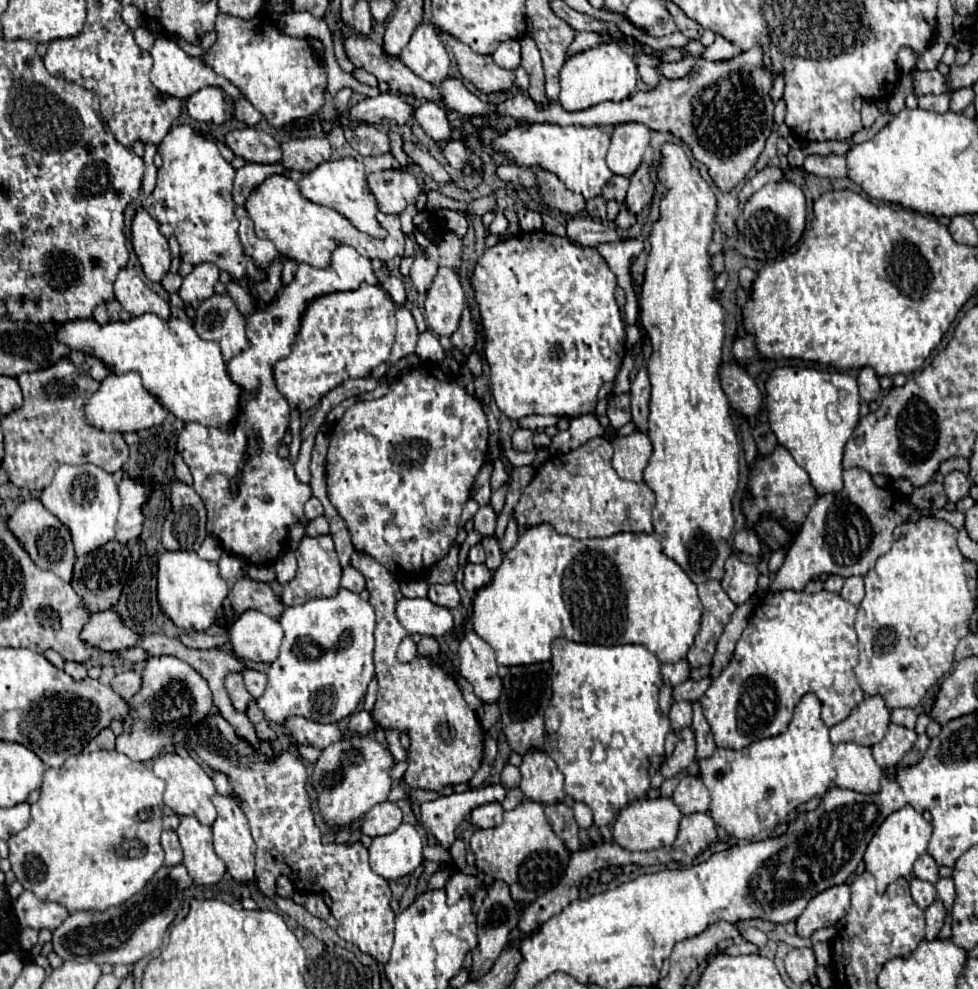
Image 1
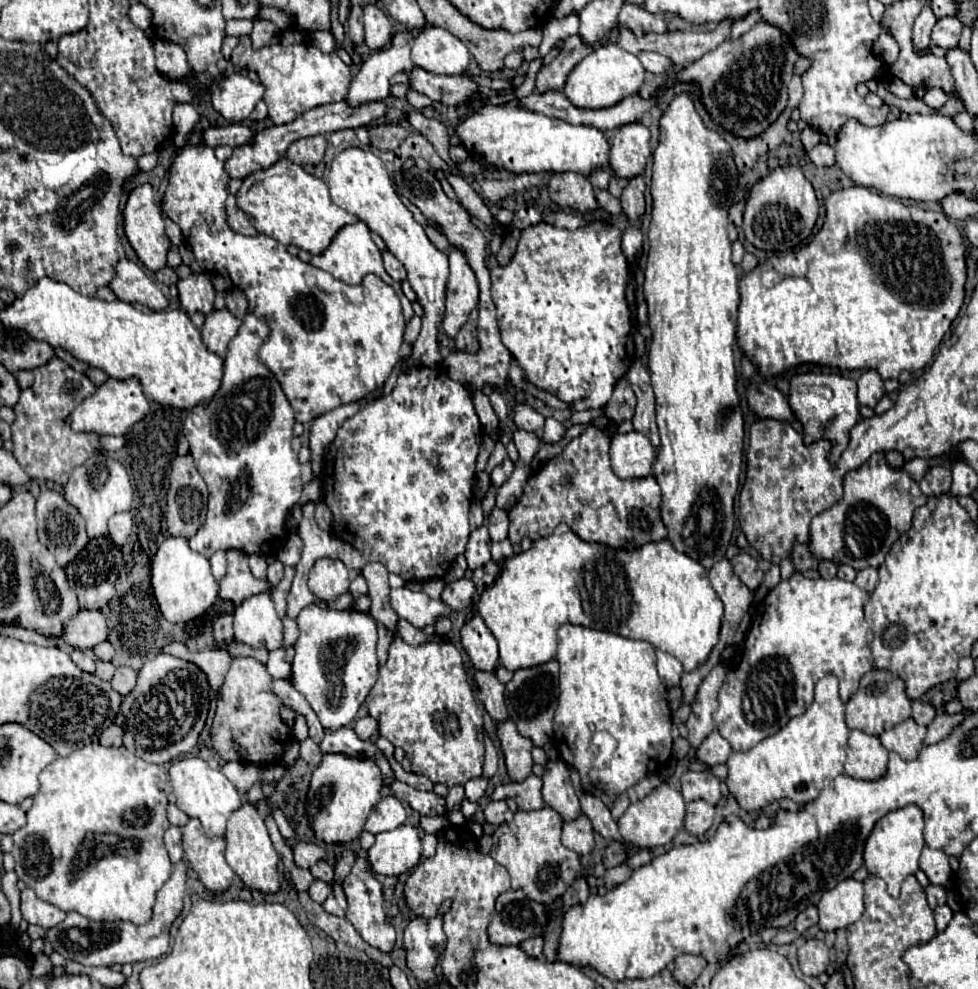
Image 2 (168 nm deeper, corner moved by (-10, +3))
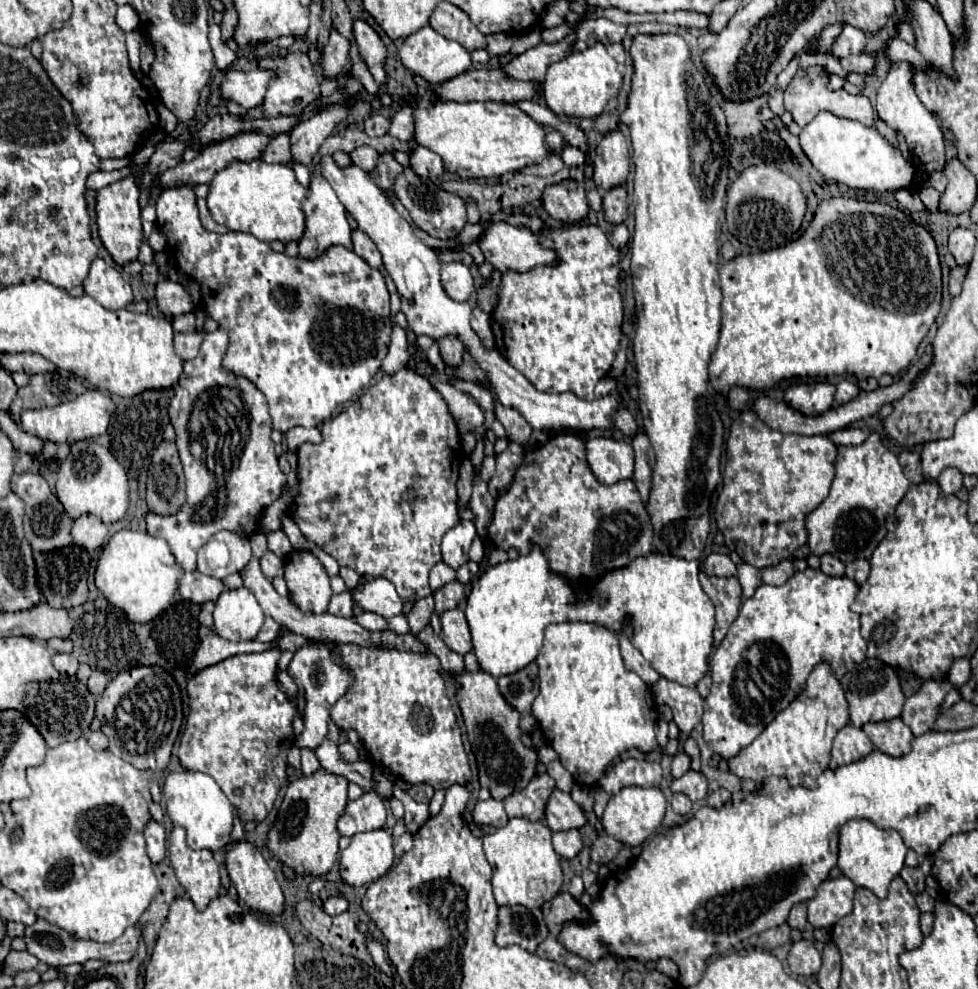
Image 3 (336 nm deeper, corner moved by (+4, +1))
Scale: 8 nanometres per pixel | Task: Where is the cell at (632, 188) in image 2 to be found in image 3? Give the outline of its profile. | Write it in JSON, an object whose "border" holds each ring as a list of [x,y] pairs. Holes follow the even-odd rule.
{"border":[[[618,185],[618,187],[610,189],[610,191],[606,191],[602,207],[604,207],[604,215],[606,215],[606,221],[608,223],[612,223],[612,225],[622,223],[628,217],[626,187],[624,185]]]}

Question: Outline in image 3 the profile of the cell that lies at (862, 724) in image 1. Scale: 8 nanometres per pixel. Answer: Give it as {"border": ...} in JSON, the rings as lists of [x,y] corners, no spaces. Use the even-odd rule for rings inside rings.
{"border":[[[866,659],[860,665],[856,665],[850,673],[842,677],[842,689],[846,691],[846,701],[850,709],[850,725],[862,727],[866,723],[878,723],[878,721],[890,721],[900,717],[902,705],[904,705],[904,695],[900,689],[900,681],[896,671],[878,661],[878,659]]]}

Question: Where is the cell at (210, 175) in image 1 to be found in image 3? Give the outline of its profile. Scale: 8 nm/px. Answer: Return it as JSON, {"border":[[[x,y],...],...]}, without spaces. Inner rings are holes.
{"border":[[[192,185],[162,189],[156,199],[156,213],[158,229],[168,239],[166,247],[170,257],[202,287],[206,315],[230,331],[228,351],[222,361],[224,369],[250,379],[266,395],[274,429],[286,433],[296,425],[318,427],[332,417],[338,405],[348,403],[370,385],[388,353],[392,327],[390,297],[380,271],[372,269],[354,251],[344,247],[330,247],[320,259],[304,261],[300,257],[290,259],[284,253],[276,253],[268,243],[258,241],[250,233],[228,231],[218,235],[206,231],[198,219],[196,193]],[[242,269],[280,269],[296,273],[286,273],[286,279],[280,279],[272,271],[260,273]],[[292,293],[302,293],[302,301]]]}

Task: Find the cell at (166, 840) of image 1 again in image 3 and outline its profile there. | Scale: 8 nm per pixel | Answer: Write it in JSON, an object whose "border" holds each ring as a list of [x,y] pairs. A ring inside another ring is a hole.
{"border":[[[154,819],[146,825],[146,831],[144,831],[144,837],[146,837],[146,847],[148,847],[148,857],[150,861],[156,865],[164,859],[166,855],[166,833],[164,833],[164,825],[162,823],[156,823]]]}

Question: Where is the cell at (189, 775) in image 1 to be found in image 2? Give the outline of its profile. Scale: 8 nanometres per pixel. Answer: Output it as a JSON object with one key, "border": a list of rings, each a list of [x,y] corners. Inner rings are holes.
{"border":[[[182,757],[172,761],[170,767],[170,783],[176,795],[176,805],[186,815],[200,819],[204,835],[206,837],[224,837],[226,833],[226,821],[232,811],[242,807],[242,799],[236,791],[236,787],[216,769],[212,769],[204,759],[200,757]]]}

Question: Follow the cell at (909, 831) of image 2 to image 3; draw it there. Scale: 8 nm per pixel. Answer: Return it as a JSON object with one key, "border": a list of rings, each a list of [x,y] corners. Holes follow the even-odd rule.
{"border":[[[852,819],[840,831],[840,855],[838,869],[856,885],[870,889],[876,897],[884,899],[890,881],[902,871],[908,847],[904,845],[900,833],[894,829],[880,829],[868,819]]]}

